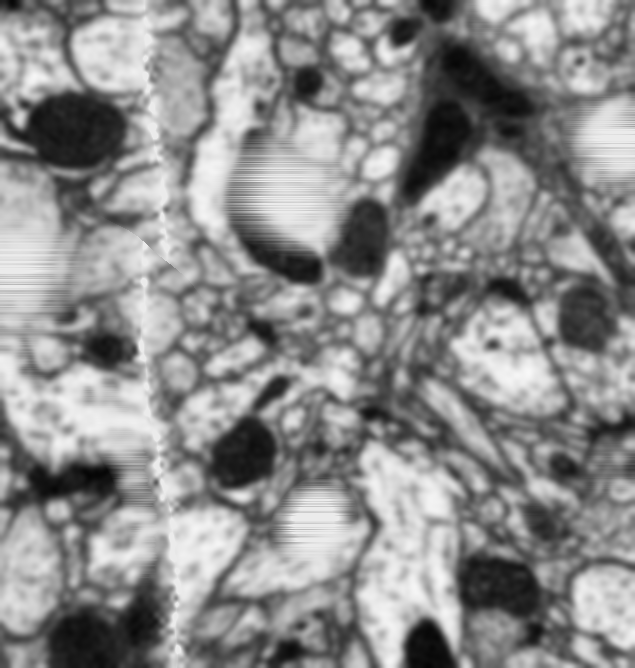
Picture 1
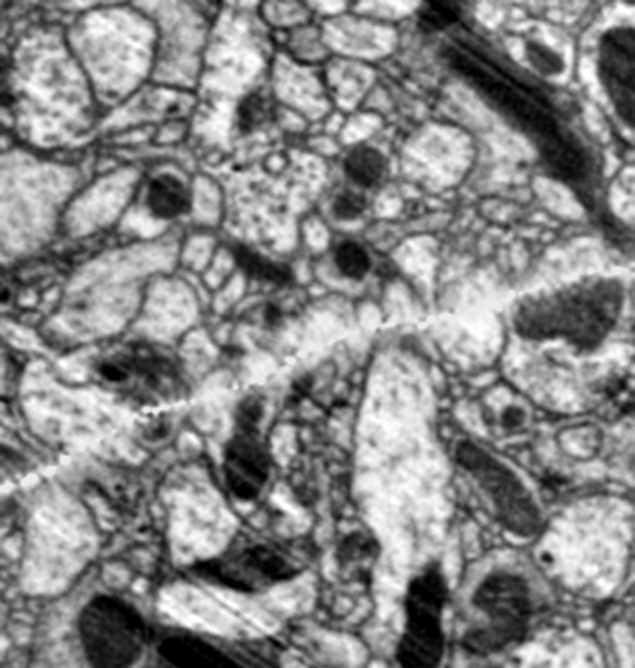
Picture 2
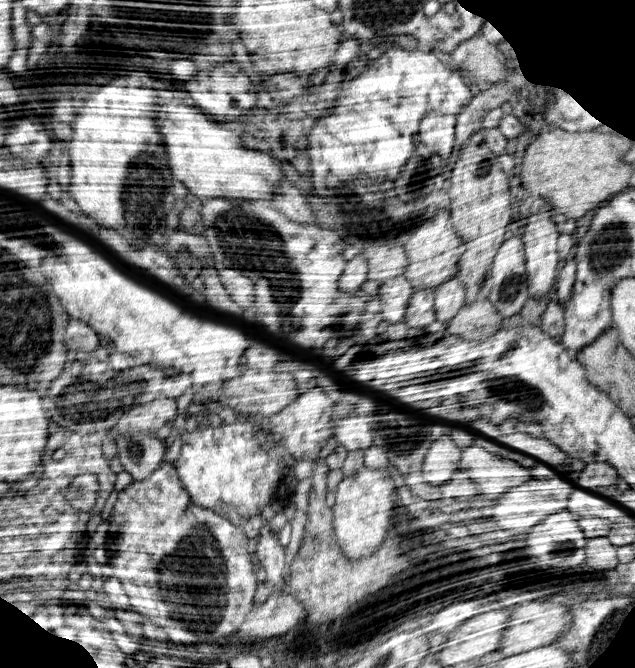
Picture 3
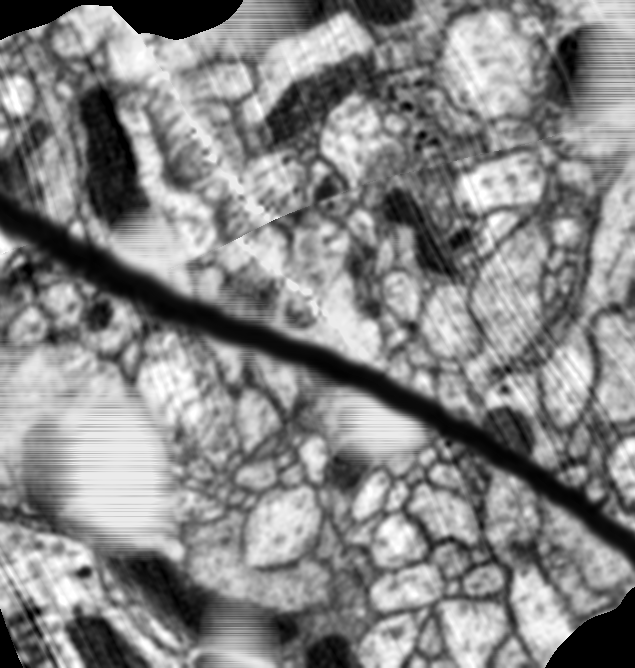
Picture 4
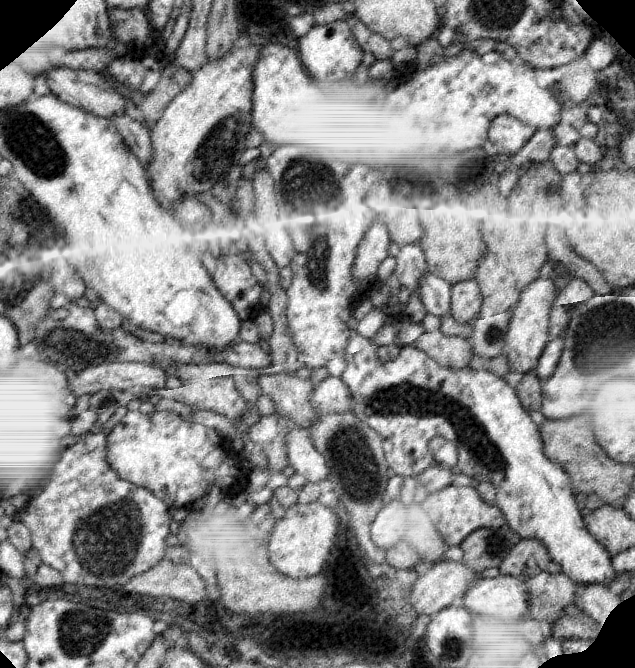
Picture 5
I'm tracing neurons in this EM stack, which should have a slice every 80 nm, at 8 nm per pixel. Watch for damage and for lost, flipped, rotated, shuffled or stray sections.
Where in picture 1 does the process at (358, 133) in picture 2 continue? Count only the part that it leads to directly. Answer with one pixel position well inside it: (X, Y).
(380, 164)

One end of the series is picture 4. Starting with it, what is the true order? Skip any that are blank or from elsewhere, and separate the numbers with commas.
4, 2, 3, 5, 1

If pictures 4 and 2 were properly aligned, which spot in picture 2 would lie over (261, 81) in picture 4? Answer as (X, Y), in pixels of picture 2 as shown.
(275, 614)

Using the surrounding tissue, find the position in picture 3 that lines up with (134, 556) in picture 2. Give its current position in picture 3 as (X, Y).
(226, 90)

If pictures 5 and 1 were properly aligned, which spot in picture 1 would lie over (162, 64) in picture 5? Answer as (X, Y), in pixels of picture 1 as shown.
(279, 631)

